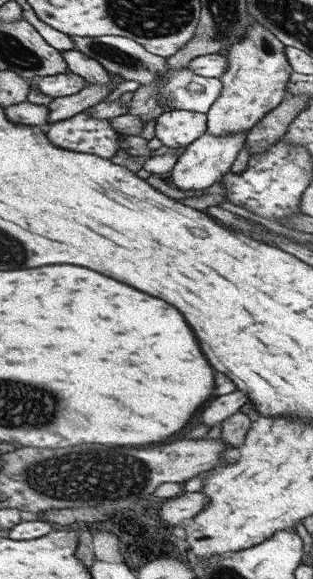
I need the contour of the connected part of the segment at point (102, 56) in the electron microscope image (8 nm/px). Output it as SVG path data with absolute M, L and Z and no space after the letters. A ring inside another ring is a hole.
M70 35L73 49L84 53L87 57L99 62L109 74L121 76L123 81L137 81L140 85L157 85L157 101L162 106L171 110L196 111L206 113L209 106L215 102L221 93L221 81L215 77L203 77L195 75L186 67L183 69L170 69L164 61L165 57L153 55L145 51L141 45L132 39L119 37L118 35L104 35L99 37L77 37Z

